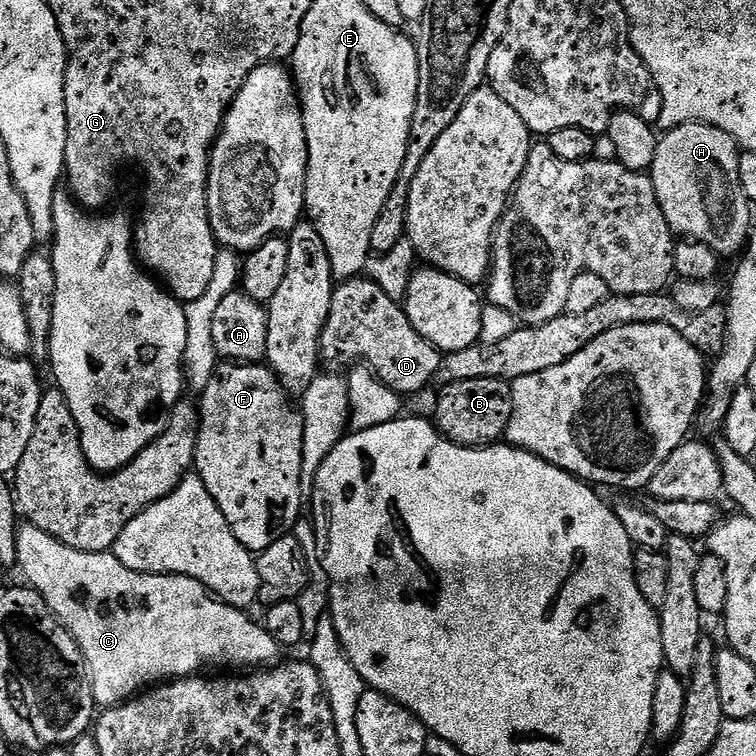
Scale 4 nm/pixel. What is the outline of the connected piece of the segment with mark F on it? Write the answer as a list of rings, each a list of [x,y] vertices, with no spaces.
[[[224,362],[217,367],[216,372],[212,375],[210,382],[206,386],[206,390],[198,400],[200,433],[196,439],[195,475],[199,476],[200,481],[206,486],[206,490],[210,490],[210,498],[214,498],[218,510],[222,510],[222,514],[226,518],[230,530],[234,530],[234,538],[238,538],[238,542],[242,542],[242,546],[246,546],[246,550],[253,554],[258,554],[262,550],[266,550],[266,546],[274,546],[274,542],[278,542],[278,538],[289,535],[295,529],[292,527],[295,526],[296,519],[300,516],[300,503],[305,503],[306,500],[300,489],[300,485],[305,479],[304,471],[306,471],[306,465],[302,458],[304,418],[301,409],[297,405],[295,408],[288,400],[291,400],[289,393],[284,391],[283,384],[274,375],[271,368],[265,366],[263,363],[238,364],[235,362]]]

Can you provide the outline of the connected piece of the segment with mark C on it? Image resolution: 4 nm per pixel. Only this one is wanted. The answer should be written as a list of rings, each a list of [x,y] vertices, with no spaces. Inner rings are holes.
[[[27,522],[21,523],[16,530],[16,564],[18,568],[24,571],[24,576],[28,579],[25,581],[40,593],[40,597],[48,603],[50,610],[56,615],[56,619],[63,624],[64,629],[73,636],[76,645],[82,650],[84,661],[88,663],[88,680],[92,684],[92,697],[101,709],[111,708],[114,704],[122,704],[126,700],[131,700],[157,682],[171,682],[197,675],[201,670],[208,670],[204,668],[210,667],[211,664],[229,664],[232,667],[229,669],[232,670],[256,670],[261,666],[275,665],[281,659],[282,649],[280,645],[274,642],[274,638],[270,638],[270,634],[264,628],[263,623],[256,621],[255,624],[248,617],[249,613],[245,609],[235,608],[225,604],[223,600],[217,600],[208,589],[202,587],[194,578],[155,576],[149,572],[135,572],[126,566],[122,566],[122,562],[118,562],[118,558],[112,555],[111,551],[83,552],[82,550],[74,550],[70,546],[58,542],[58,538],[38,530],[38,526]]]

